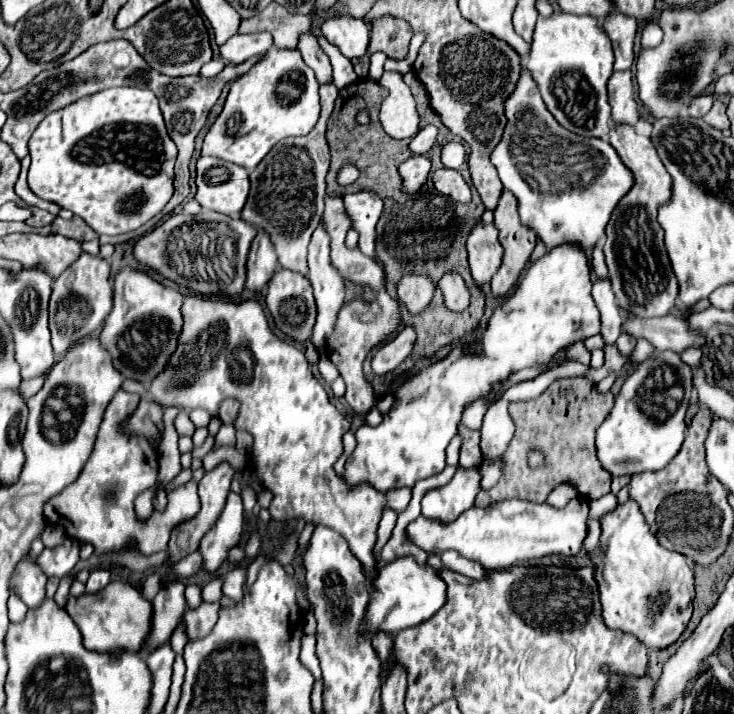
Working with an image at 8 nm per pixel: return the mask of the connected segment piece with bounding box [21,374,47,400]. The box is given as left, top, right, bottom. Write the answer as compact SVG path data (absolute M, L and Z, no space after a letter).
M41 374L41 376L31 378L31 380L25 380L25 384L21 384L21 394L25 396L25 400L29 400L43 386L45 378L47 378L47 374Z

